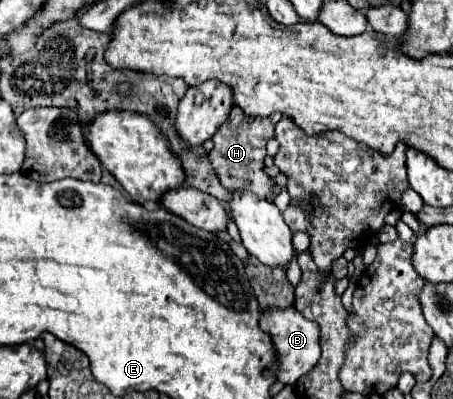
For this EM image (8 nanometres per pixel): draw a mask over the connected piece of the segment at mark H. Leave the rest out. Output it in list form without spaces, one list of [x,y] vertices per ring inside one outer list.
[[[235,106],[229,118],[225,120],[225,124],[221,124],[221,128],[215,132],[213,136],[215,146],[209,152],[209,158],[221,184],[227,190],[253,192],[259,198],[267,198],[273,192],[275,180],[265,172],[263,158],[265,158],[265,144],[273,136],[273,128],[277,120],[279,120],[279,114],[267,116],[267,118],[251,118],[251,116],[245,116],[241,108]]]

